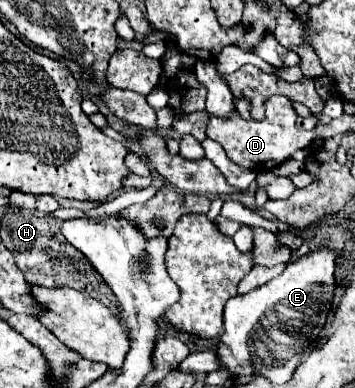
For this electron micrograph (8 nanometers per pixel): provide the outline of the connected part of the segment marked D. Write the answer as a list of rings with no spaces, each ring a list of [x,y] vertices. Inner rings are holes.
[[[273,95],[265,101],[265,117],[261,121],[243,119],[237,111],[231,111],[227,117],[209,113],[207,137],[217,141],[233,163],[243,165],[257,173],[269,171],[269,169],[281,165],[285,159],[289,159],[293,151],[303,149],[313,141],[313,133],[297,129],[295,119],[297,119],[297,113],[291,107],[291,101],[283,95]]]

